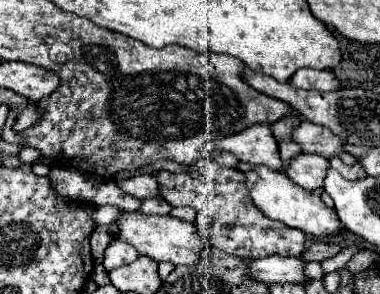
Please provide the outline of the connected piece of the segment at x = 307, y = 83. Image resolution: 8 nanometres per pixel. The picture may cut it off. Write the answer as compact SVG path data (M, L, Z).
M301 68L293 74L291 86L301 90L337 90L339 80L333 76L331 70L313 70L313 68Z

